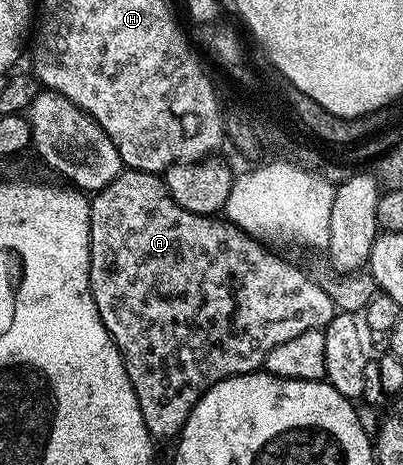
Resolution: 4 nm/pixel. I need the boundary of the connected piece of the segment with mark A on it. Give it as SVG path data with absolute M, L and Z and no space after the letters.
M124 169L112 183L105 185L100 191L90 196L91 200L91 292L97 305L97 313L105 325L105 329L113 337L123 355L123 364L129 373L129 381L137 393L137 401L149 433L156 439L167 439L178 436L182 432L185 421L197 401L213 385L222 379L234 375L250 375L252 371L263 367L265 357L281 341L289 341L289 337L297 337L297 333L317 331L327 328L331 318L337 313L333 300L329 297L326 286L314 283L305 272L291 263L286 263L279 255L274 255L260 240L246 235L240 227L228 223L226 218L213 215L189 213L189 209L181 209L167 188L166 178L154 171L132 171Z

